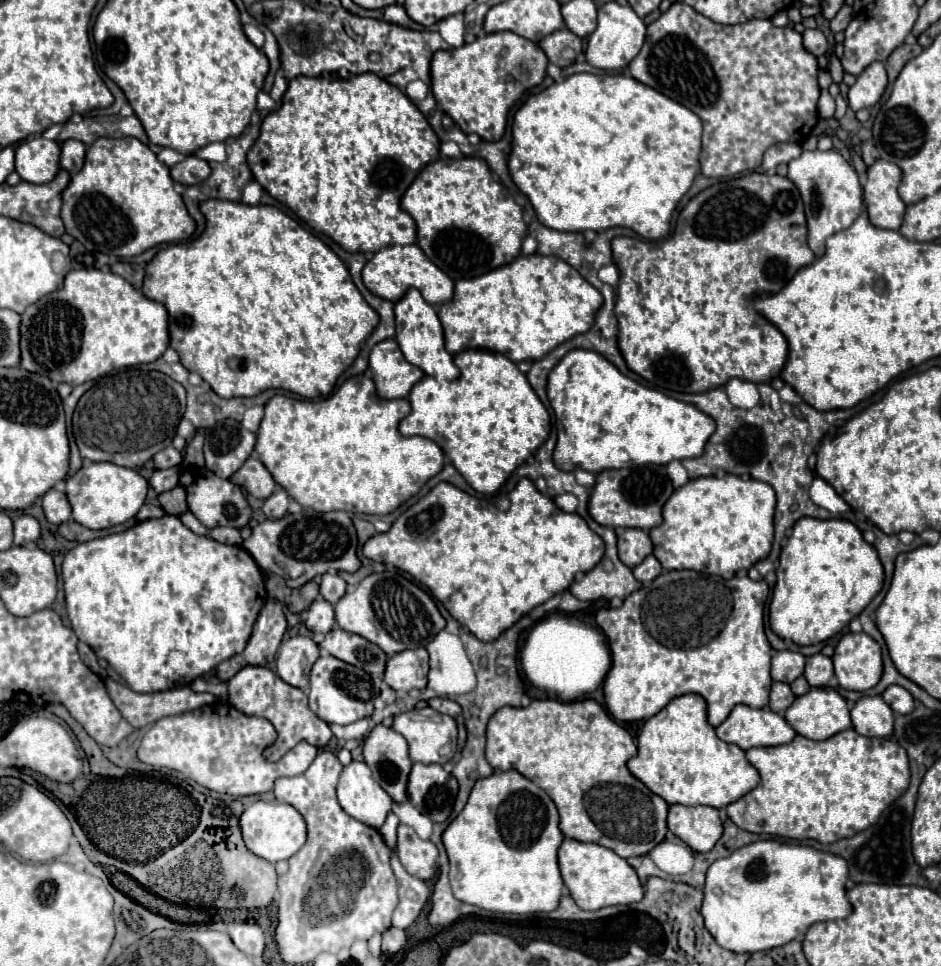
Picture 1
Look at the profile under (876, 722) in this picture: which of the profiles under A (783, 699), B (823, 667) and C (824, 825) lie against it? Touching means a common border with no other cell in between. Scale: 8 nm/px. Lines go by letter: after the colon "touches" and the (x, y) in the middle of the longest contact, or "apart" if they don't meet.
A: apart
B: apart
C: touches (869, 736)

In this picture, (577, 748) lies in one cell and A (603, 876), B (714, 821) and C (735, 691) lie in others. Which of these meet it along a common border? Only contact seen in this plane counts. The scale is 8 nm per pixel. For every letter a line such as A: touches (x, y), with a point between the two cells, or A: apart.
A: touches (599, 845)
B: touches (666, 818)
C: touches (612, 716)

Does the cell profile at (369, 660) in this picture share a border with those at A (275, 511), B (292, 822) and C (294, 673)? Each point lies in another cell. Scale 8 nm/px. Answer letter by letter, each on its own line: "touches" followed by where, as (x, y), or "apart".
A: apart
B: apart
C: touches (319, 646)

